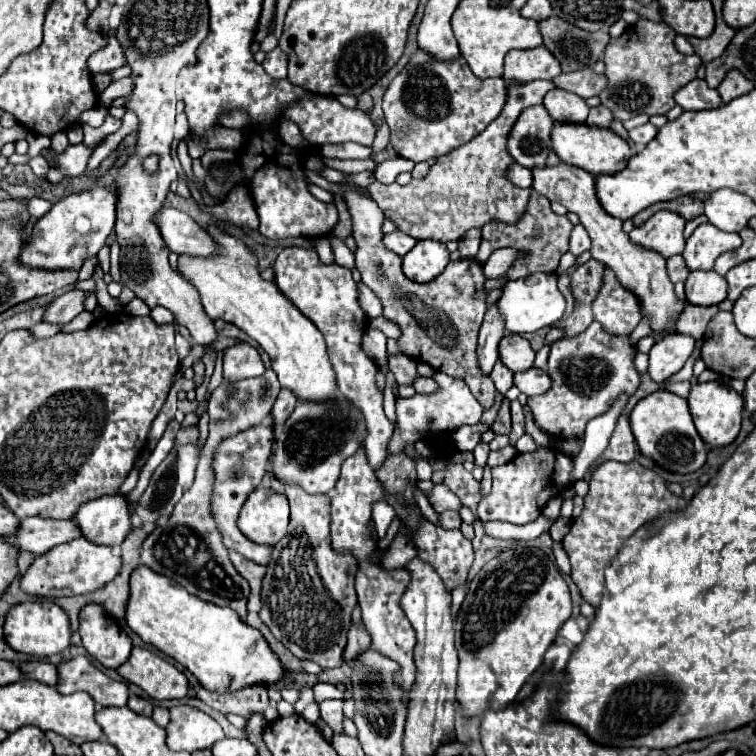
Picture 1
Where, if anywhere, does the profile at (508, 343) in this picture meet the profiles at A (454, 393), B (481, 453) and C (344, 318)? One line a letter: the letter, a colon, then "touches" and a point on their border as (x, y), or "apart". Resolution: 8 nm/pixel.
A: apart
B: apart
C: apart

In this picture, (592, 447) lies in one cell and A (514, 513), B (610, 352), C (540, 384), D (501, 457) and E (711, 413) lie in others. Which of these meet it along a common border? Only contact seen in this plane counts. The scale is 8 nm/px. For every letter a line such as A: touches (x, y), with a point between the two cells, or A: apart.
A: touches (572, 470)
B: touches (603, 413)
C: apart
D: apart
E: apart

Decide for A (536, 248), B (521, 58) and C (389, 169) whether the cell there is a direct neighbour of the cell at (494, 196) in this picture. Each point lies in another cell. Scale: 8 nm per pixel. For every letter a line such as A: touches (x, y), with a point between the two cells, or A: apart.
A: touches (515, 219)
B: touches (529, 81)
C: touches (384, 182)

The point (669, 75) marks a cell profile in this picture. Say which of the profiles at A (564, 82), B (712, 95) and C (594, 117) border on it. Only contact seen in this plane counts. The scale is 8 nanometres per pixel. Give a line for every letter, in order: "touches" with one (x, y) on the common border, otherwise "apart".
A: touches (605, 84)
B: touches (680, 88)
C: touches (608, 109)

